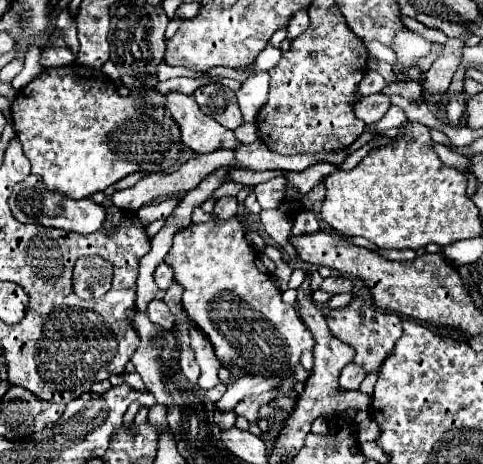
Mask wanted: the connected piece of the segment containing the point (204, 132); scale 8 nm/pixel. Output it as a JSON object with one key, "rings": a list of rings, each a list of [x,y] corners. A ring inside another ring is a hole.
{"rings":[[[179,92],[167,94],[167,110],[173,114],[181,128],[183,144],[193,152],[205,154],[221,148],[237,148],[235,134],[227,128],[221,128],[221,124],[211,120],[211,116],[205,116],[193,96],[185,96]]]}

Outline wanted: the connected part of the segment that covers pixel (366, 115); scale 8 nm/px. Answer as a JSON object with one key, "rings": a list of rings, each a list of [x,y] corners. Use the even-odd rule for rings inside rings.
{"rings":[[[371,94],[367,98],[361,98],[357,104],[355,104],[355,114],[357,118],[361,118],[365,124],[373,124],[373,122],[379,122],[387,110],[391,106],[391,100],[389,96],[385,94]]]}

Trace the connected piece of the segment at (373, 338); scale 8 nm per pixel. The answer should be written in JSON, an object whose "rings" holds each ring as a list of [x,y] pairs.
{"rings":[[[357,296],[347,306],[329,310],[327,320],[329,320],[329,330],[333,332],[333,336],[339,336],[339,340],[345,340],[345,344],[353,344],[353,350],[355,350],[353,362],[357,366],[365,368],[367,374],[381,368],[383,360],[393,350],[395,342],[401,338],[401,332],[403,332],[401,330],[401,318],[397,314],[377,310],[375,306],[371,306],[371,302],[357,298]]]}

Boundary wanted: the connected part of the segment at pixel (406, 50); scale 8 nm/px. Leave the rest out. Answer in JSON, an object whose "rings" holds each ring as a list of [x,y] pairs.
{"rings":[[[401,30],[395,38],[395,52],[397,52],[397,66],[393,66],[395,72],[403,72],[409,66],[415,66],[413,60],[421,58],[429,52],[431,42],[423,40],[417,32],[411,30]]]}

